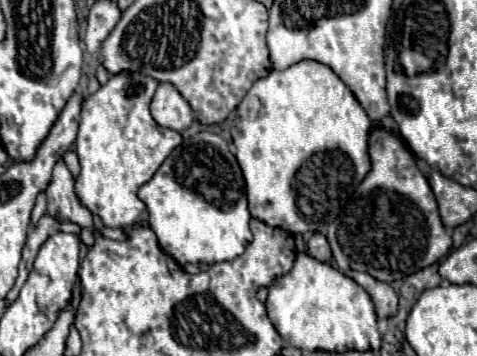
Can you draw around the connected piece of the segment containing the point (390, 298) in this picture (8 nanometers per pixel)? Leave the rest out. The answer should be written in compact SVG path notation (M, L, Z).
M347 271L347 275L353 281L357 281L369 293L369 297L373 299L373 305L375 305L375 311L377 311L379 319L387 319L387 317L393 317L397 313L399 297L397 297L397 293L395 293L395 289L391 285L381 283L381 281L373 279L371 275L359 273L359 271Z

